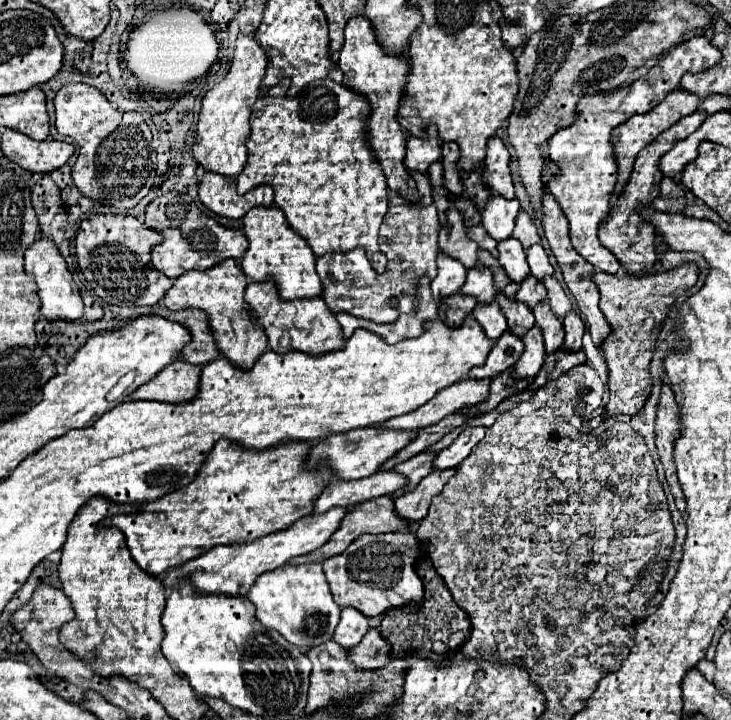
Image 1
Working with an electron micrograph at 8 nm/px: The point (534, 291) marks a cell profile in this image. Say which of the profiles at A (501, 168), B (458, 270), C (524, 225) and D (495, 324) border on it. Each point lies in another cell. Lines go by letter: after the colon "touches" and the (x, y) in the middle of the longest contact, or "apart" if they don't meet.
A: apart
B: apart
C: apart
D: apart

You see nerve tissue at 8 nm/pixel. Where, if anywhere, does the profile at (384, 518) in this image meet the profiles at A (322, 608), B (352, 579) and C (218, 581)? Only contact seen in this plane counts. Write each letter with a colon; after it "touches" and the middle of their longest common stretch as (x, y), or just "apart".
A: touches (306, 562)
B: touches (358, 537)
C: touches (326, 541)

